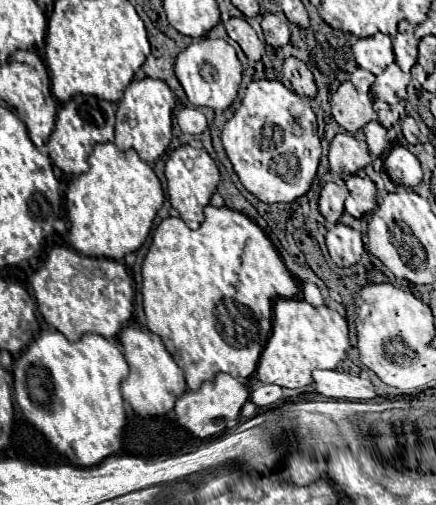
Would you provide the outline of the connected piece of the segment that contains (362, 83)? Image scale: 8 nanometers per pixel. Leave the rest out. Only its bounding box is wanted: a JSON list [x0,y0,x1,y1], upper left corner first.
[350,67,375,93]

